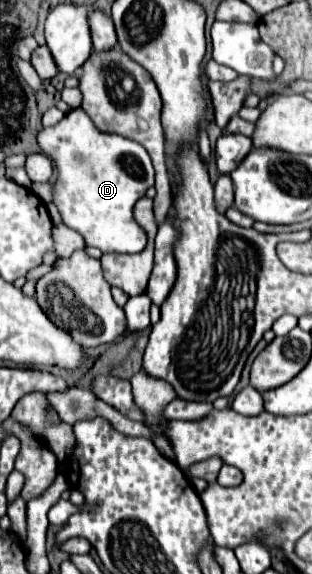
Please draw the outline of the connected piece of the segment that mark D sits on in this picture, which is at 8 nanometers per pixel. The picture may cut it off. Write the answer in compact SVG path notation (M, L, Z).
M72 109L64 119L52 127L42 127L38 133L38 145L56 167L56 183L52 191L52 203L62 215L62 223L78 231L88 247L96 247L102 253L138 253L146 247L146 235L132 217L134 203L146 195L146 189L154 185L154 167L148 151L126 137L98 131L82 109Z

